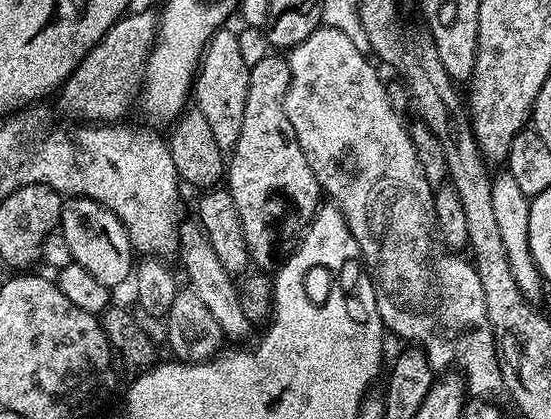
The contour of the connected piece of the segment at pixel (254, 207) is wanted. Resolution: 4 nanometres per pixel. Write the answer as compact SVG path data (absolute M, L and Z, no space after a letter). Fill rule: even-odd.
M269 53L263 57L262 61L250 68L250 93L246 97L246 113L242 117L242 133L238 133L238 141L235 147L232 148L230 158L226 163L226 189L234 197L234 206L238 209L238 217L242 217L242 233L246 233L246 245L248 246L248 254L251 262L255 266L257 263L260 266L257 268L260 269L264 269L264 266L268 266L269 269L275 268L296 250L296 245L300 242L301 237L303 237L304 230L312 223L312 218L316 216L316 212L322 206L322 188L320 183L314 177L314 169L310 169L310 165L298 145L298 137L294 133L294 125L290 125L290 121L284 112L284 95L288 91L289 85L290 65L283 54Z

